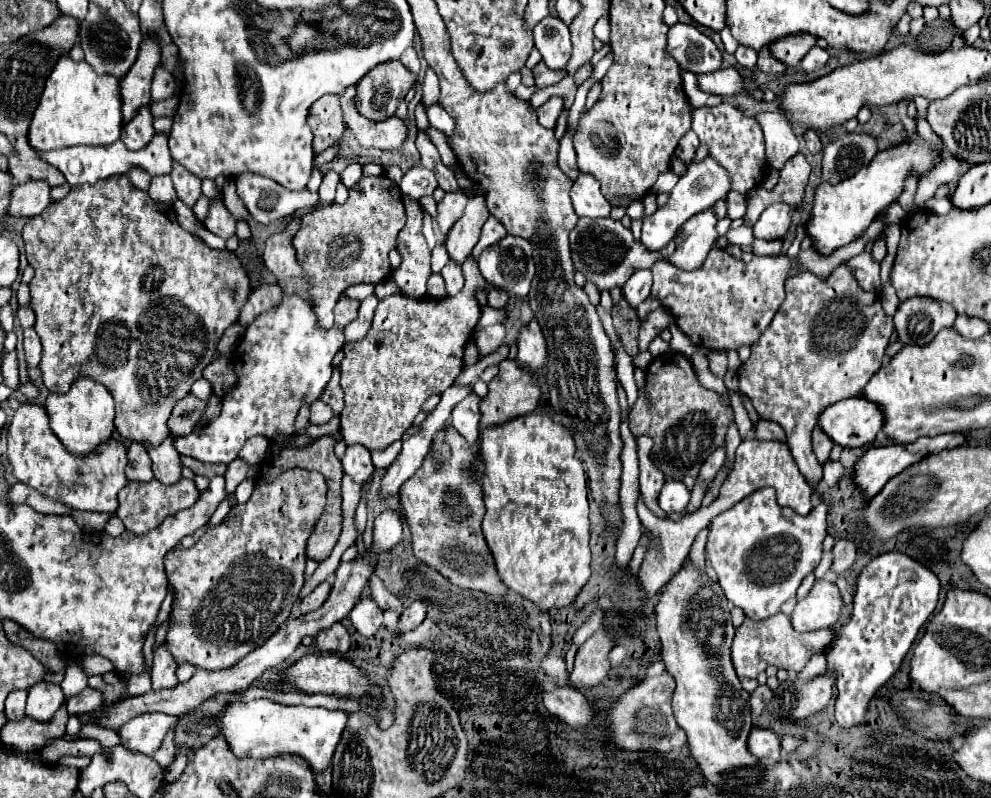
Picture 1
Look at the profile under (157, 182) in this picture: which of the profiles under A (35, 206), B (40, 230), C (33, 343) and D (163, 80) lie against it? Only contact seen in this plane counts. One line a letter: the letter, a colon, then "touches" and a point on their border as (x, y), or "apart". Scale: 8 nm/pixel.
A: apart
B: touches (157, 200)
C: apart
D: apart

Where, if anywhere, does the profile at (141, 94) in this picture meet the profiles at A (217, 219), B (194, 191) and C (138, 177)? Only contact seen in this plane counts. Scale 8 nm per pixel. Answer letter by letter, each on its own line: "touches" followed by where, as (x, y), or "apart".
A: apart
B: apart
C: apart

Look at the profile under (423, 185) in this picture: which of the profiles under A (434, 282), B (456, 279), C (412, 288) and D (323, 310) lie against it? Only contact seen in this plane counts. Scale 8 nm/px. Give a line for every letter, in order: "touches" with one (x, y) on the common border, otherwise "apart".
A: apart
B: apart
C: touches (410, 197)
D: touches (400, 189)

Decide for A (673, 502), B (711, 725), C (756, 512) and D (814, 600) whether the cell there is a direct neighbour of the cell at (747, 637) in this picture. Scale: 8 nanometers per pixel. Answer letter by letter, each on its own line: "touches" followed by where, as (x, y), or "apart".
A: apart
B: touches (731, 655)
C: touches (763, 618)
D: touches (805, 631)

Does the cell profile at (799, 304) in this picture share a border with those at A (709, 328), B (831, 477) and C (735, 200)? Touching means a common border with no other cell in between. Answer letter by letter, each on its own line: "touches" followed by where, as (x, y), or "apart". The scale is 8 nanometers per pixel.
A: touches (775, 313)
B: touches (822, 473)
C: apart

